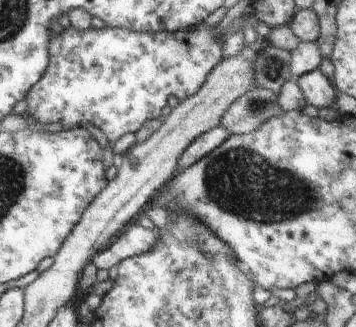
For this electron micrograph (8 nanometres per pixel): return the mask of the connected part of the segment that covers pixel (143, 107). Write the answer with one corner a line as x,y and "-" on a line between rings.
203,25
191,28
191,30
183,30
179,32
133,32
133,30
123,30
123,28
90,28
89,30
83,30
81,34
75,30
75,28
64,29
61,34
53,32
51,42
49,42
48,54
49,63
48,68
45,70
45,74
39,82
33,85
33,88
29,90
27,96
24,98
27,101
26,113
29,114
29,120
40,124
51,124
51,122
61,122
64,130
76,129
83,127
84,124
93,124
105,133
105,136
113,144
116,140
119,140
123,134
129,134
129,132
137,132
152,118
161,118
173,102
181,102
192,97
200,88
201,85
207,79
207,74
222,62
223,54
221,54
222,44
215,38
213,29
204,27

